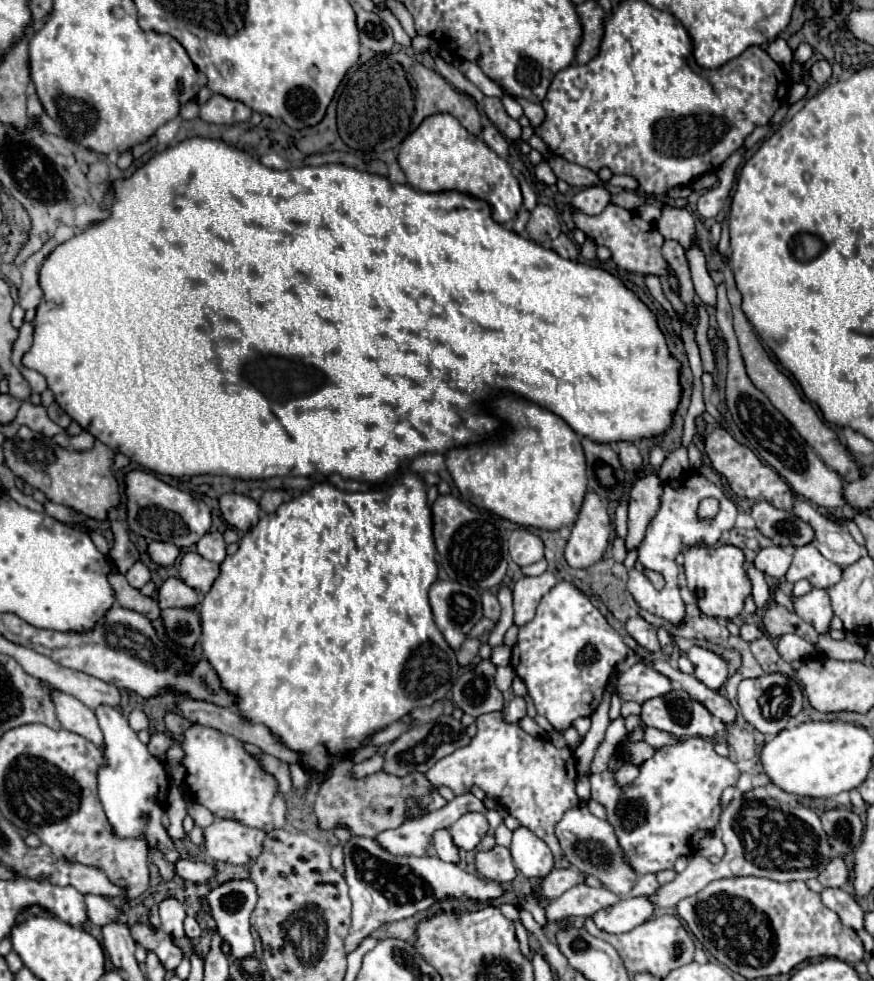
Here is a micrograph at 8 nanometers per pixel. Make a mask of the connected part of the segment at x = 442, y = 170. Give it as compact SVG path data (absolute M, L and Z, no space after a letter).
M437 113L427 117L403 143L397 157L407 183L419 191L461 191L487 201L493 207L493 217L499 223L509 223L517 217L523 197L519 181L509 163L491 151L485 141L469 133L453 115Z

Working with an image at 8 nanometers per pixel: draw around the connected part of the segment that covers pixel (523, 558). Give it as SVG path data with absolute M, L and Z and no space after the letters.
M515 529L509 539L509 555L519 565L531 565L543 559L543 541L527 529Z

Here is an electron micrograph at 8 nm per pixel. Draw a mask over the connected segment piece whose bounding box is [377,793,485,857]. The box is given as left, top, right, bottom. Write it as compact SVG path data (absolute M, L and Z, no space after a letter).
M465 793L465 795L459 795L455 797L453 801L449 801L443 809L437 809L437 811L429 811L421 817L415 817L415 819L409 819L405 821L403 825L395 827L395 829L387 829L383 833L377 835L377 841L379 845L383 845L383 849L387 849L389 853L395 853L395 855L415 855L415 857L421 857L421 855L427 855L429 847L433 845L433 833L437 829L449 829L461 815L469 813L469 811L485 811L481 799L473 797L471 793Z

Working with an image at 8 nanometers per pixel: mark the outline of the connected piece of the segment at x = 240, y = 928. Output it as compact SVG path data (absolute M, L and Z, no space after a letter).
M231 879L221 883L219 887L213 887L207 895L207 901L211 905L211 913L213 919L217 923L217 931L223 937L223 941L227 941L231 945L231 953L237 959L237 963L255 953L253 947L253 937L251 937L251 925L249 925L249 915L255 909L255 901L257 901L257 889L255 883L251 879Z

